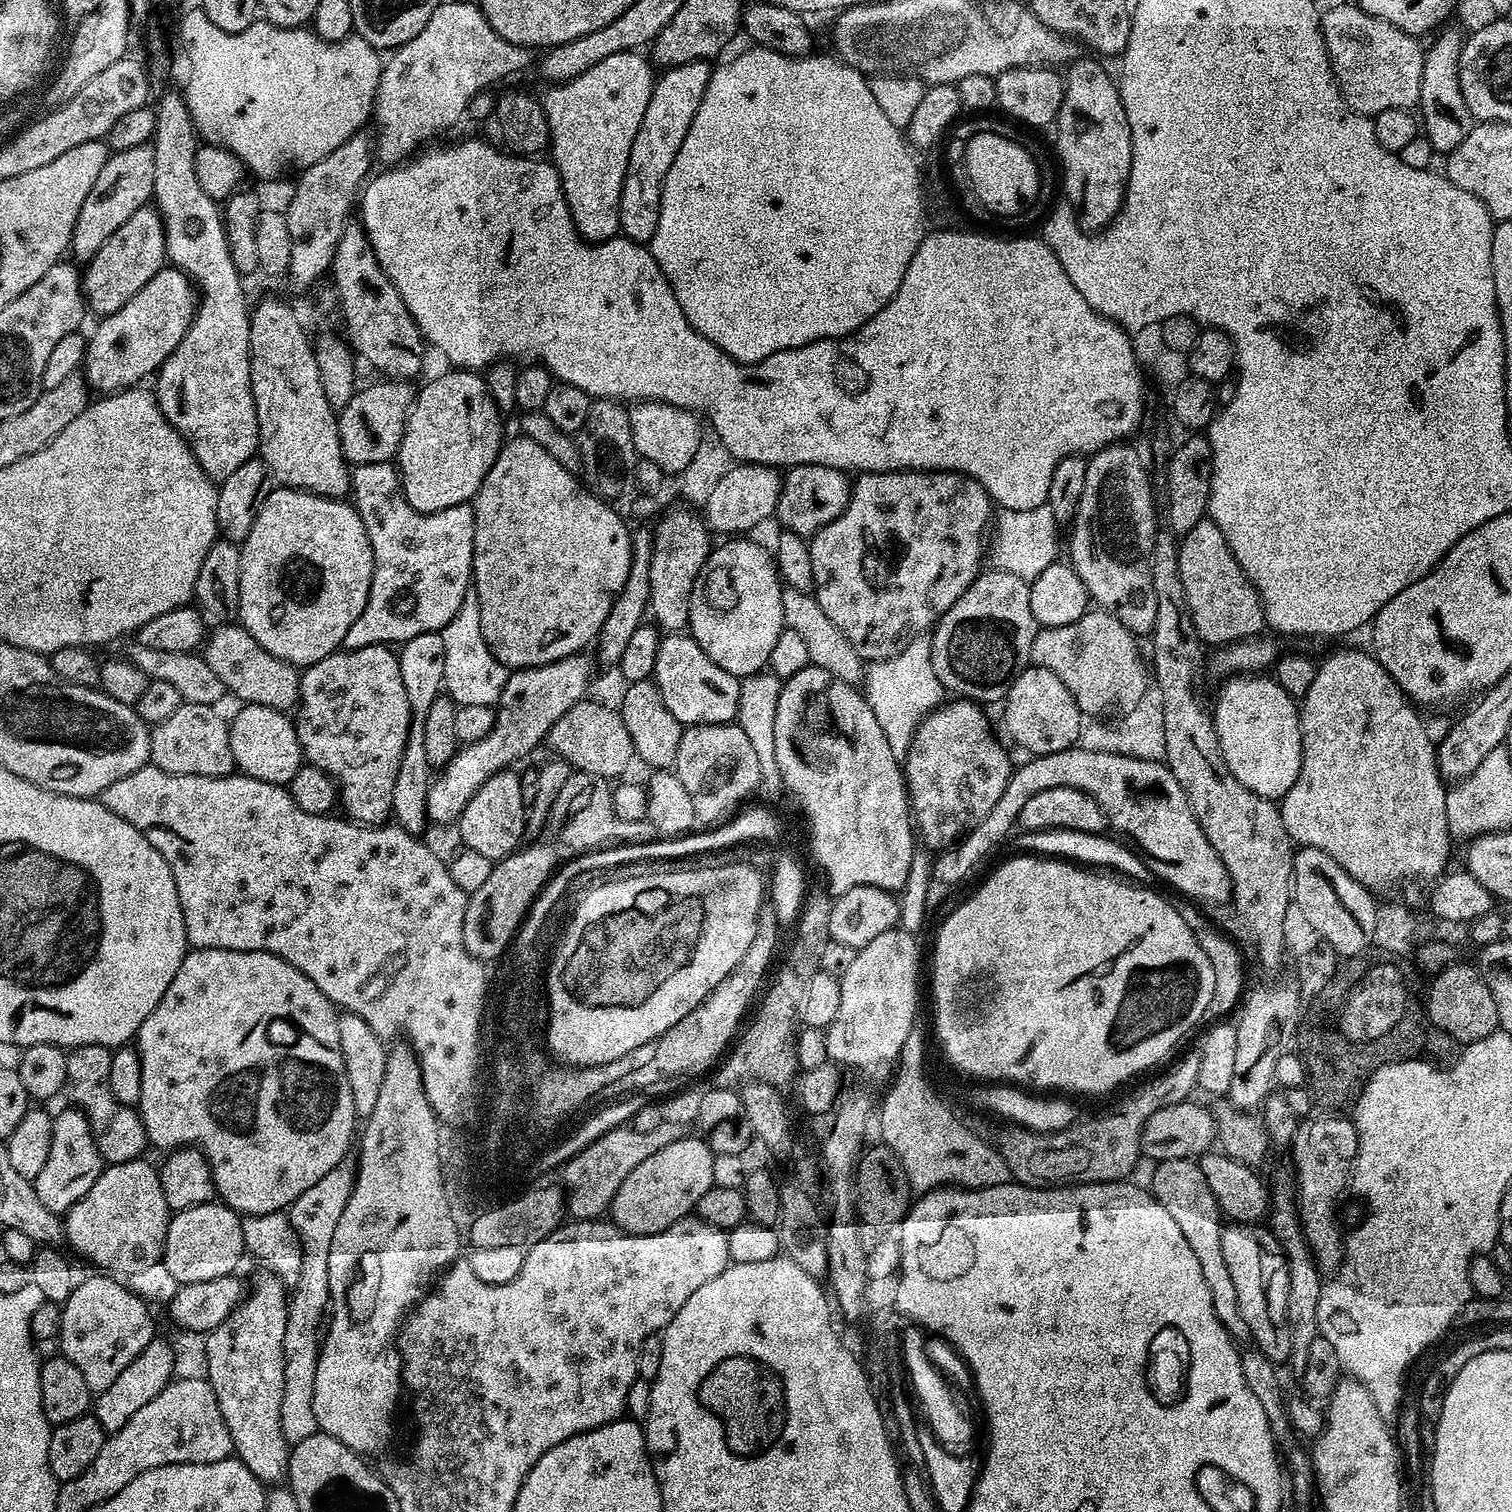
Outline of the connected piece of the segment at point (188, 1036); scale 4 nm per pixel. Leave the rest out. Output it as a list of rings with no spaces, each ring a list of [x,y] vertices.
[[[192,948],[184,955],[182,966],[178,966],[174,982],[166,986],[166,994],[162,994],[158,1006],[150,1010],[150,1018],[142,1022],[134,1037],[134,1044],[142,1062],[142,1098],[138,1111],[148,1135],[149,1145],[153,1149],[156,1147],[164,1148],[163,1150],[175,1150],[185,1146],[199,1148],[208,1159],[216,1196],[240,1213],[241,1217],[288,1210],[300,1194],[321,1181],[334,1166],[338,1166],[344,1157],[349,1155],[348,1147],[351,1144],[353,1147],[354,1137],[358,1132],[358,1117],[346,1078],[338,1036],[339,1021],[338,1009],[326,998],[326,994],[322,994],[322,990],[318,990],[318,986],[314,986],[314,982],[310,982],[310,978],[306,978],[302,970],[290,966],[290,962],[274,954],[221,948]]]

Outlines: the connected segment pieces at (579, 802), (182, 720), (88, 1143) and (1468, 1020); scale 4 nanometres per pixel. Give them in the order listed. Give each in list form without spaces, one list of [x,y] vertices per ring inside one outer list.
[[[573,771],[566,786],[562,786],[555,811],[564,815],[560,820],[560,840],[572,854],[591,853],[611,844],[648,846],[657,839],[658,833],[651,820],[627,820],[616,813],[612,804],[612,789],[613,785],[603,776],[577,771]]]
[[[181,703],[170,718],[151,729],[151,763],[163,772],[179,776],[233,775],[236,763],[230,754],[229,721],[223,720],[216,711],[211,704]]]
[[[68,1106],[65,1112],[55,1113],[52,1121],[52,1138],[50,1140],[50,1158],[46,1166],[35,1178],[36,1193],[46,1210],[57,1214],[70,1211],[77,1202],[94,1186],[94,1182],[104,1171],[106,1162],[100,1157],[96,1148],[96,1139],[88,1117],[75,1106]]]
[[[1449,964],[1431,977],[1432,985],[1426,988],[1426,1007],[1432,1026],[1441,1028],[1461,1045],[1478,1042],[1500,1027],[1498,1006],[1494,1006],[1490,986],[1481,978],[1479,968],[1468,964]]]

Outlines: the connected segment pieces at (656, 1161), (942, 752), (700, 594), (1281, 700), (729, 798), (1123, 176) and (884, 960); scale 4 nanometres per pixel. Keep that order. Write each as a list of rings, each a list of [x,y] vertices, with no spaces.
[[[688,1134],[670,1146],[662,1146],[658,1154],[650,1154],[646,1162],[626,1174],[626,1182],[618,1186],[618,1194],[612,1199],[611,1223],[632,1236],[649,1236],[674,1226],[695,1209],[698,1198],[714,1186],[715,1155],[704,1139],[693,1136]]]
[[[950,700],[924,717],[902,757],[904,782],[908,785],[910,815],[919,843],[921,840],[926,847],[936,848],[935,850],[953,847],[964,833],[978,826],[978,822],[982,822],[982,818],[986,818],[986,814],[994,810],[998,798],[1002,798],[1002,790],[1006,790],[1006,782],[1010,782],[1014,771],[1014,763],[1012,764],[1008,757],[1007,750],[996,741],[996,736],[988,725],[988,716],[984,713],[987,711],[975,700]]]
[[[728,538],[724,545],[713,547],[708,561],[702,566],[694,582],[694,594],[690,598],[690,634],[702,646],[710,662],[718,662],[726,674],[741,678],[763,673],[768,668],[770,650],[778,643],[778,634],[786,627],[782,614],[782,594],[785,585],[776,571],[773,553],[760,544],[748,540],[752,538]]]
[[[1233,674],[1221,684],[1214,719],[1222,758],[1246,790],[1279,801],[1294,786],[1302,762],[1297,701],[1268,674]]]
[[[736,722],[685,727],[674,771],[690,793],[697,821],[704,826],[717,826],[732,819],[741,805],[757,795],[760,786],[758,757],[754,754],[753,743]]]
[[[1077,58],[1067,65],[1063,73],[1064,101],[1054,121],[1056,152],[1060,155],[1060,168],[1064,171],[1064,192],[1067,203],[1076,209],[1076,221],[1089,234],[1103,232],[1124,205],[1134,159],[1134,146],[1130,142],[1128,110],[1120,97],[1117,81],[1099,64],[1101,61]]]
[[[899,926],[886,930],[886,934],[878,934],[878,938],[873,938],[871,942],[866,942],[866,946],[862,946],[858,949],[853,964],[846,969],[846,974],[844,976],[839,977],[842,1002],[838,1002],[838,1014],[836,1015],[836,1021],[828,1025],[826,1029],[828,1058],[833,1065],[839,1066],[841,1069],[857,1068],[857,1070],[860,1071],[861,1074],[868,1080],[885,1079],[884,1081],[887,1081],[889,1077],[893,1075],[893,1065],[899,1061],[900,1051],[902,1050],[902,1042],[906,1042],[906,1034],[910,1034],[912,1025],[917,1019],[916,991],[920,988],[920,948],[916,945],[916,939],[917,937],[913,935],[913,933],[906,932]]]

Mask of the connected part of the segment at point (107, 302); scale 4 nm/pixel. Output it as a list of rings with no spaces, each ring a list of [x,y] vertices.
[[[151,203],[144,204],[110,234],[105,244],[86,264],[86,271],[82,276],[85,305],[91,311],[93,308],[100,318],[109,316],[114,310],[122,310],[122,306],[126,306],[126,302],[130,302],[130,298],[134,298],[134,294],[138,294],[138,290],[142,290],[142,286],[146,286],[146,282],[150,282],[150,278],[154,278],[154,274],[158,274],[158,270],[165,267],[167,255],[164,219]]]

